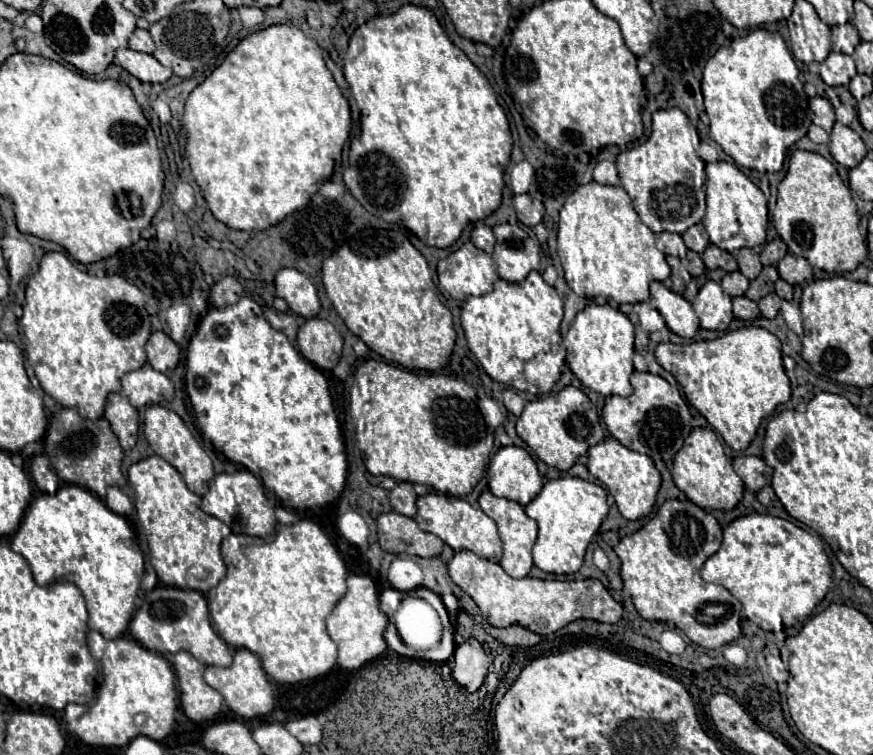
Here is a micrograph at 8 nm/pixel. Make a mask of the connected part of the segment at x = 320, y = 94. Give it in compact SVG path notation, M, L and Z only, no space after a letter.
M272 25L272 27L266 27L266 29L258 31L258 33L252 33L246 39L242 39L238 43L238 47L228 53L228 57L222 61L222 65L216 67L212 71L212 75L208 75L190 93L190 97L186 99L186 107L184 107L184 153L188 153L192 175L194 175L196 183L200 185L202 197L206 199L208 209L212 211L212 215L216 219L220 219L222 223L226 223L232 229L242 229L242 231L266 229L266 227L282 221L286 215L302 209L310 201L310 197L320 189L322 181L326 181L333 174L336 157L338 157L338 153L342 153L342 147L344 147L344 143L346 143L346 139L350 135L350 125L352 125L350 105L348 105L346 97L340 93L330 69L326 67L326 63L322 59L322 49L318 47L318 43L312 37L308 37L306 33L302 33L298 27Z

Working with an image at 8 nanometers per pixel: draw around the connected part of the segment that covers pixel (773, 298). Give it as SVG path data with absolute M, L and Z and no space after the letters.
M768 293L768 295L762 297L760 303L758 303L760 315L766 317L766 319L774 319L776 313L780 311L780 303L782 303L782 299L780 299L776 293Z

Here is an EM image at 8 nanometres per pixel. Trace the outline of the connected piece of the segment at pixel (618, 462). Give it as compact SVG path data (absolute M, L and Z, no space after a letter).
M608 439L598 443L596 447L588 449L588 471L606 485L606 489L614 495L614 501L618 505L618 511L624 519L640 519L652 513L656 503L656 493L660 489L662 477L658 469L654 467L654 461L638 451L630 451L624 445L620 445L616 439Z

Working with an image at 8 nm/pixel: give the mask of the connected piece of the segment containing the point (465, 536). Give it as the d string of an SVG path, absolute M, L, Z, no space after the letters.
M428 493L424 497L418 497L416 507L418 507L416 523L424 531L438 535L454 551L470 549L478 557L484 557L484 559L494 561L494 563L498 563L498 559L502 557L502 541L500 541L496 523L482 509L472 507L466 499L444 495L444 493Z

